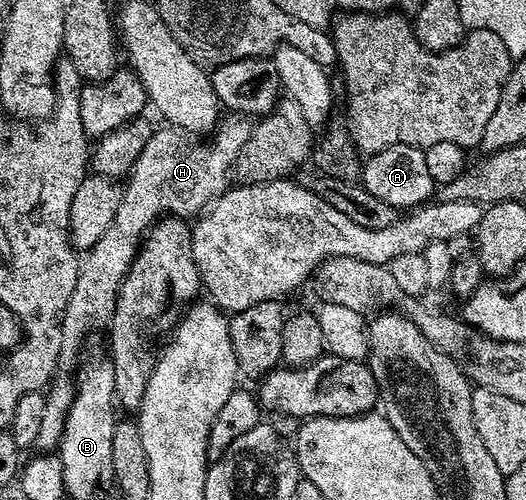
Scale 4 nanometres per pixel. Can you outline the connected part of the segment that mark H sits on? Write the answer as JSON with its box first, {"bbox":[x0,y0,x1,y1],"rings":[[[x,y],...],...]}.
{"bbox":[59,116,252,367],"rings":[[[227,116],[206,140],[196,140],[174,128],[152,132],[145,144],[145,152],[141,152],[137,164],[131,169],[113,224],[109,224],[105,236],[82,255],[77,284],[73,296],[69,296],[69,308],[65,308],[63,317],[59,360],[64,367],[76,365],[79,349],[90,330],[108,325],[115,311],[119,285],[125,280],[151,225],[164,216],[194,219],[226,192],[237,156],[251,135],[251,127],[252,123],[246,117]]]}

